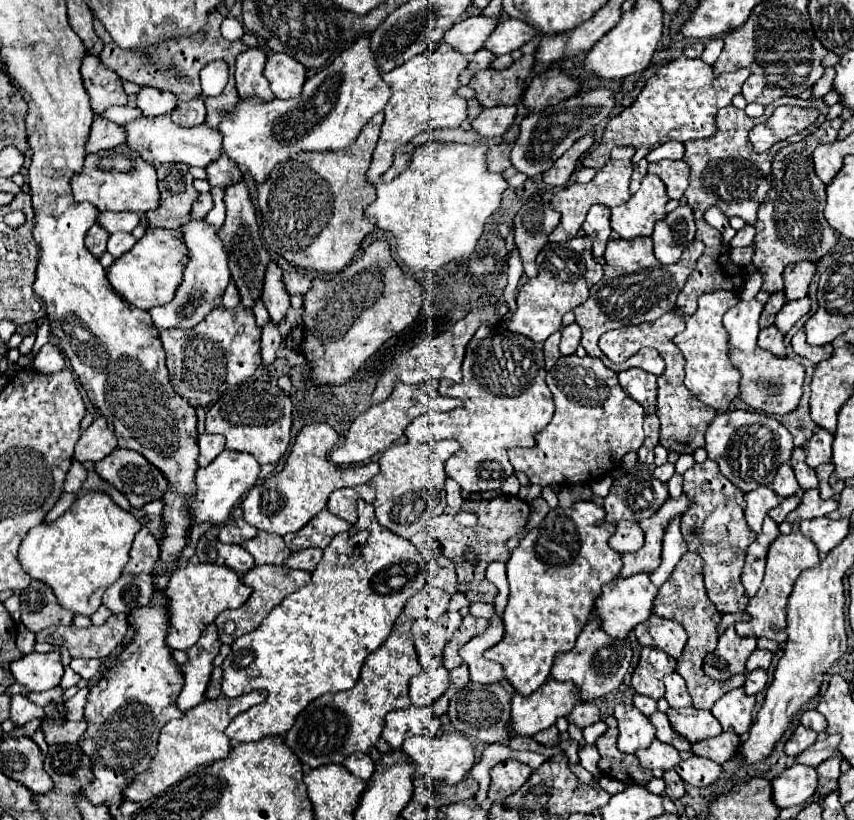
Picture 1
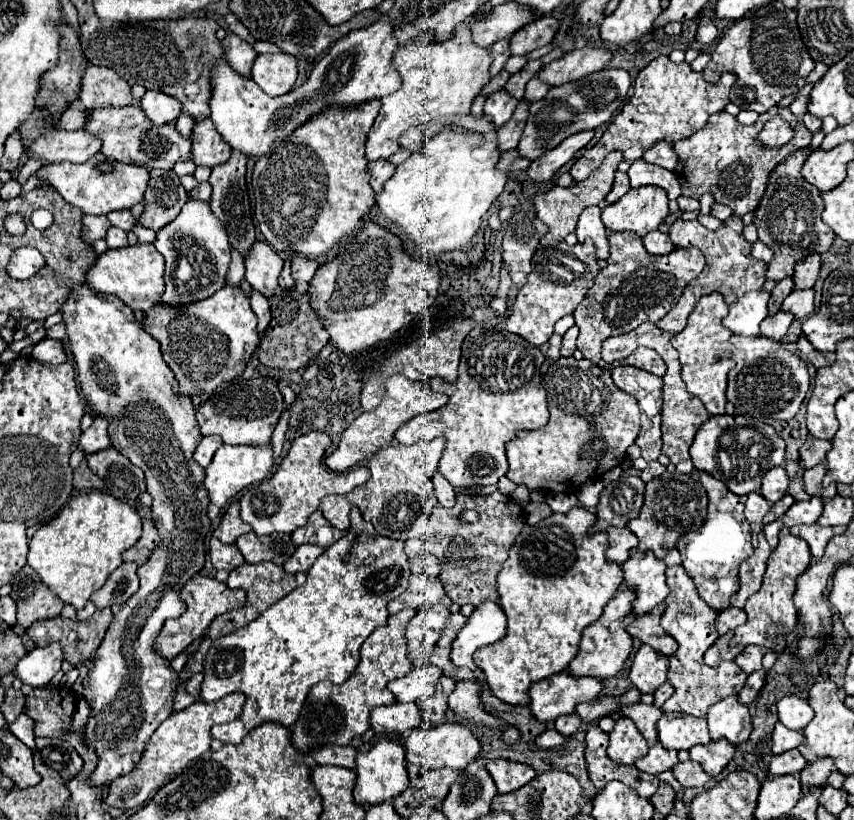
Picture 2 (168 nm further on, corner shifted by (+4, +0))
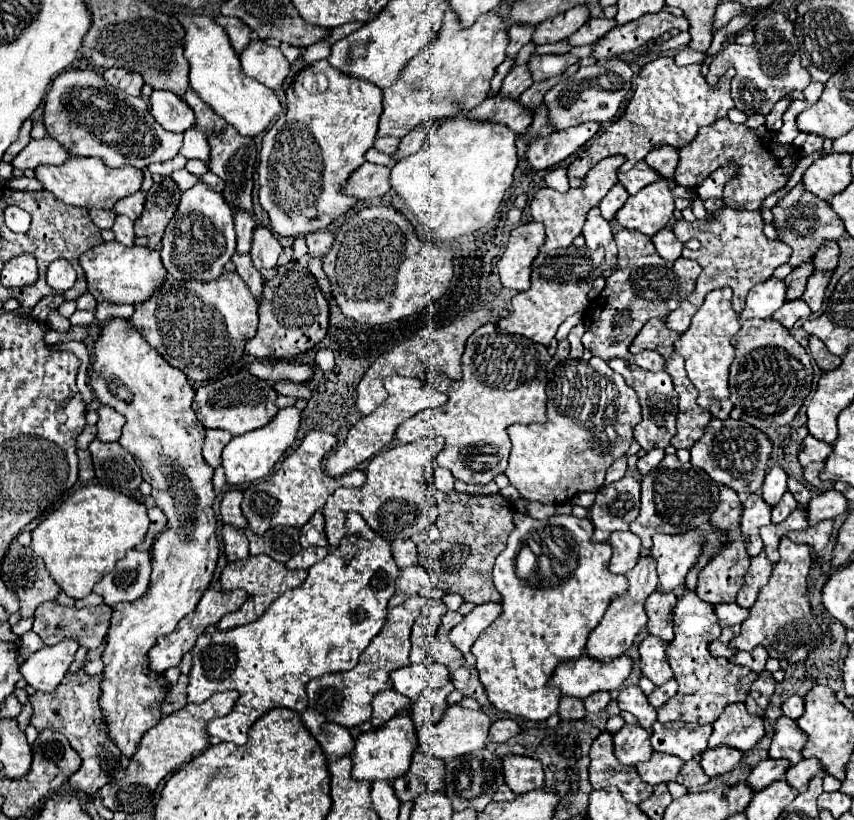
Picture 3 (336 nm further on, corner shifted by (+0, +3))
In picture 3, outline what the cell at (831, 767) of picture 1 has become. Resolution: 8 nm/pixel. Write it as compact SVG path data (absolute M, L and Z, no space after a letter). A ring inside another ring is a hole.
M808 758L808 760L800 760L798 764L792 764L792 766L788 768L786 780L788 780L788 784L790 784L792 788L796 788L798 792L806 792L808 782L810 782L814 776L822 774L822 772L824 772L824 768L822 768L820 760Z

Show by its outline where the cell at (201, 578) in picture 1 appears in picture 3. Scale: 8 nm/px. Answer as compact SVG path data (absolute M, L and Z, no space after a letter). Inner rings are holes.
M208 588L208 590L204 592L204 596L200 598L196 610L194 610L192 614L188 614L186 618L182 618L182 620L178 622L178 626L176 626L174 632L170 632L170 634L166 634L166 636L160 636L160 638L156 640L156 644L150 648L148 656L150 656L150 666L152 666L152 670L158 672L158 674L162 674L162 672L166 672L168 668L178 666L180 660L182 660L182 656L194 648L196 638L198 638L208 626L216 626L218 620L220 620L224 614L228 614L228 612L236 612L246 600L248 600L248 594L246 594L244 590L224 592L224 590Z

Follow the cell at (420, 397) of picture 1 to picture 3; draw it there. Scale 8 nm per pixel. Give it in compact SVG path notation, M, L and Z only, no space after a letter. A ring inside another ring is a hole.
M388 376L384 378L384 386L388 390L388 398L368 416L360 418L348 432L346 440L342 446L336 448L336 452L328 458L326 462L326 472L330 476L342 476L342 474L348 474L352 470L356 470L362 462L374 458L376 454L380 454L382 450L386 450L392 440L394 440L394 434L396 434L396 428L412 418L414 414L418 414L420 410L428 410L428 408L438 408L442 404L446 404L448 396L434 390L430 384L422 382L420 378L402 378L402 376Z

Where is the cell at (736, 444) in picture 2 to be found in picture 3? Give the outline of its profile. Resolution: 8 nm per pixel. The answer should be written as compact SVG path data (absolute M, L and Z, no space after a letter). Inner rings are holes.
M712 418L710 424L706 426L704 436L692 446L690 462L702 468L704 472L708 472L708 476L714 482L732 488L736 494L752 494L752 492L760 492L764 484L766 464L770 460L772 446L774 442L762 430L750 426L744 420Z

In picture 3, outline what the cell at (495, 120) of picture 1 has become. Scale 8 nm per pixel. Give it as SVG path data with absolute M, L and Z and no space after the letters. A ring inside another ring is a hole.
M524 64L524 66L514 66L514 68L510 70L510 74L504 78L502 88L500 88L500 94L506 96L506 98L510 96L512 100L518 100L520 94L522 94L530 84L532 84L532 80L530 80L530 72L528 72L526 64Z

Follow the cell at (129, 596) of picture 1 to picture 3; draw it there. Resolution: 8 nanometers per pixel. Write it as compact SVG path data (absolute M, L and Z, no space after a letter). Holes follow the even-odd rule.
M130 550L116 564L116 568L94 586L94 592L100 594L108 606L116 606L118 602L132 602L142 592L146 592L150 570L150 554Z

